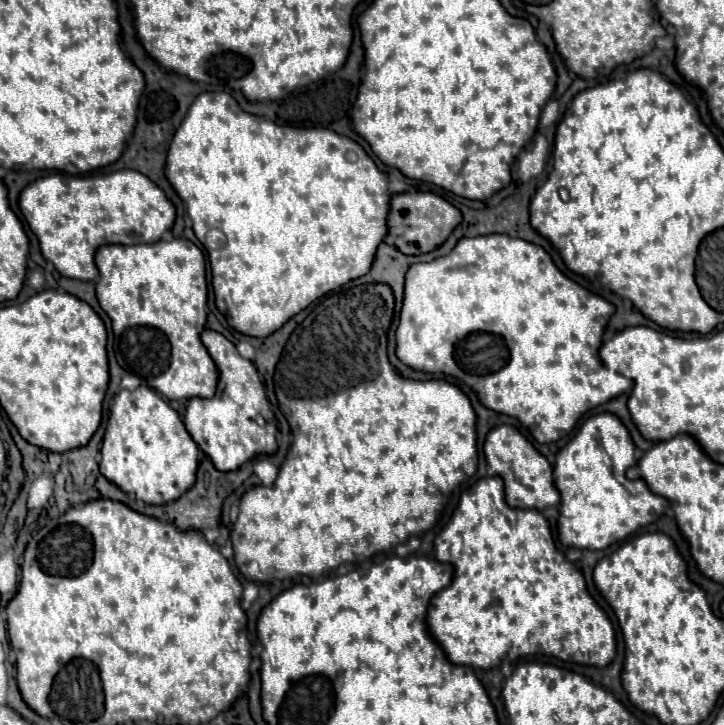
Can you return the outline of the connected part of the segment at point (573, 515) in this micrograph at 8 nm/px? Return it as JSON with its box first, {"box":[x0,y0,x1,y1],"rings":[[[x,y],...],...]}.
{"box":[554,414,668,550],"rings":[[[596,414],[580,426],[576,436],[556,454],[554,460],[554,484],[560,492],[558,540],[562,546],[574,546],[580,550],[604,550],[614,542],[622,542],[640,526],[646,526],[660,518],[660,514],[668,506],[668,500],[652,494],[644,480],[626,478],[626,470],[634,464],[634,444],[628,430],[614,414]]]}

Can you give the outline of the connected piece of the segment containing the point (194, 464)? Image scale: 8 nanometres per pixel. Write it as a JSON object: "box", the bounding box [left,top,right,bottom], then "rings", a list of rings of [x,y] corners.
{"box":[100,386,198,504],"rings":[[[140,386],[136,390],[120,390],[114,398],[108,426],[104,432],[104,444],[102,444],[102,460],[100,460],[100,472],[116,484],[124,492],[132,492],[136,500],[142,500],[146,504],[166,504],[176,498],[180,498],[196,480],[196,468],[198,468],[198,446],[192,440],[192,436],[186,432],[180,416],[176,410],[172,410],[152,388]]]}

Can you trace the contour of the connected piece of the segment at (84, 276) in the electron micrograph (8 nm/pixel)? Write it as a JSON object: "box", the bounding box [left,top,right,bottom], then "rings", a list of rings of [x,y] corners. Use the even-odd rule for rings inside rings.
{"box":[18,170,176,280],"rings":[[[136,170],[70,176],[52,174],[28,184],[18,206],[40,242],[40,252],[56,270],[74,280],[96,280],[96,248],[104,244],[150,244],[172,228],[176,210],[164,192]]]}

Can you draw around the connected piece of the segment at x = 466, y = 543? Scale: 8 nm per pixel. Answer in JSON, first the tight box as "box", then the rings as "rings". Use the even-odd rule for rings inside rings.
{"box":[426,478,616,670],"rings":[[[482,478],[460,496],[450,522],[434,540],[434,558],[454,564],[454,578],[446,592],[432,596],[426,624],[430,636],[442,646],[452,664],[490,670],[504,658],[544,654],[562,662],[602,668],[614,658],[616,636],[612,622],[594,604],[580,570],[556,550],[550,524],[538,510],[508,508],[502,478]]]}

